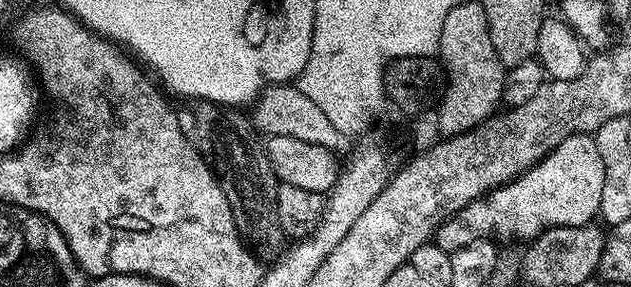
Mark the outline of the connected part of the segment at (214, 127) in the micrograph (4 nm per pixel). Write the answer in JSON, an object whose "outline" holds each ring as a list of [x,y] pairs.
{"outline":[[[205,100],[199,105],[194,145],[212,167],[222,192],[226,192],[226,200],[230,200],[236,231],[261,259],[279,259],[286,246],[286,235],[278,220],[278,179],[260,130],[253,125],[253,119],[247,113],[240,114],[244,112],[239,109]]]}

